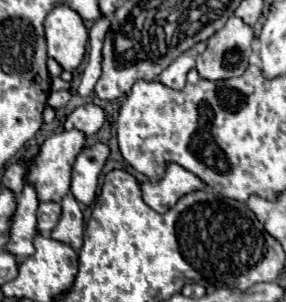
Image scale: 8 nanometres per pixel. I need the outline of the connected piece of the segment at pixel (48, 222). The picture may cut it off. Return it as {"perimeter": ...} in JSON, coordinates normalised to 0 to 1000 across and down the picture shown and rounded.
{"perimeter":[[[147,669],[133,682],[133,768],[161,775],[175,768],[210,722],[210,675],[196,669]]]}

